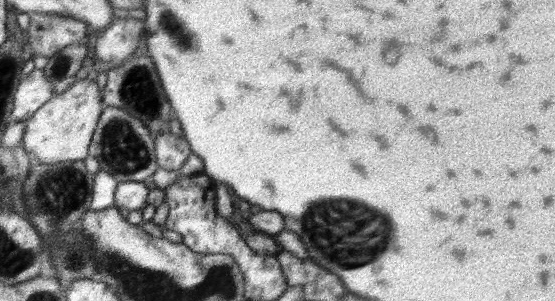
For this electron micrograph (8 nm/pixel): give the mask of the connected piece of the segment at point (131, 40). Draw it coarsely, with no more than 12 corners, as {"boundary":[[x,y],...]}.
{"boundary":[[116,19],[96,41],[97,61],[120,65],[143,46],[144,21]]}

